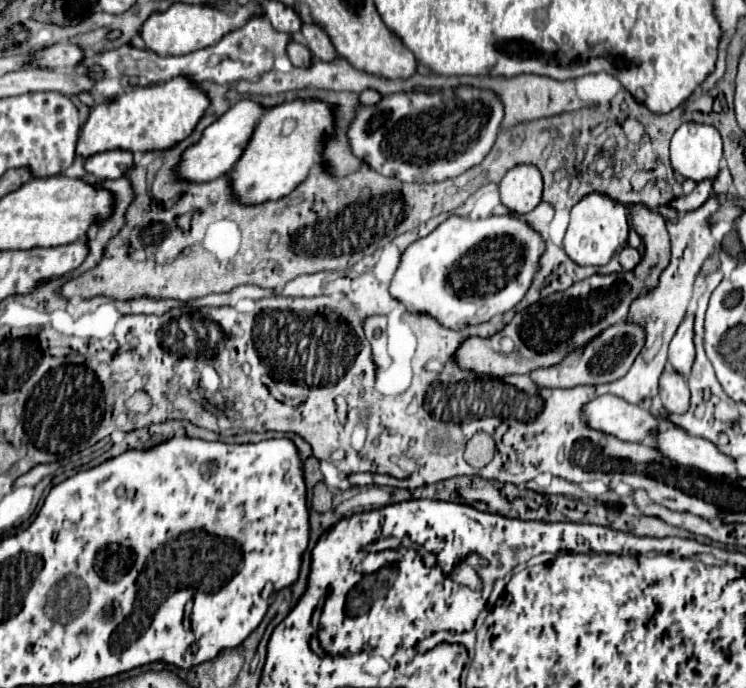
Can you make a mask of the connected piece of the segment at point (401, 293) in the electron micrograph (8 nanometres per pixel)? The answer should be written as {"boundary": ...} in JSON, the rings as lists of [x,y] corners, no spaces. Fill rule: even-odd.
{"boundary":[[[450,216],[426,238],[416,240],[402,254],[402,262],[392,280],[390,292],[410,312],[428,312],[440,324],[452,330],[466,328],[470,324],[488,322],[496,314],[512,310],[532,286],[532,278],[540,270],[540,258],[544,254],[544,238],[536,234],[528,222],[516,216],[490,216],[484,220],[470,220],[462,216]]]}

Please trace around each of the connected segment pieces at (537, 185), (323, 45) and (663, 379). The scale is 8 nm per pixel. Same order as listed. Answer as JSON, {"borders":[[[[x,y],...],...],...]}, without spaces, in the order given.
{"borders":[[[[520,164],[500,182],[500,200],[514,214],[528,214],[542,202],[542,176],[536,166]]],[[[302,24],[302,34],[306,40],[306,46],[312,50],[312,54],[320,60],[332,60],[336,56],[336,50],[326,36],[326,32],[316,24]]],[[[668,362],[662,376],[660,376],[660,392],[658,392],[664,408],[668,412],[676,412],[682,414],[688,410],[688,402],[690,402],[690,392],[688,392],[688,384],[686,378],[682,374],[676,374],[676,370],[672,370],[672,364]]]]}

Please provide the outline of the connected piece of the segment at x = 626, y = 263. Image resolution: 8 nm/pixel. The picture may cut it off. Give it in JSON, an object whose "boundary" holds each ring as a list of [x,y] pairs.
{"boundary":[[[626,246],[626,248],[622,248],[622,250],[618,252],[618,260],[620,260],[620,264],[624,266],[624,270],[632,270],[632,268],[640,262],[638,250],[632,248],[632,246]]]}

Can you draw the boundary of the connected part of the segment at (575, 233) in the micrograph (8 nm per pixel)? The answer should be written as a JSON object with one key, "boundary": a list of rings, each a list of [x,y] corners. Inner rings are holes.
{"boundary":[[[586,194],[570,210],[570,226],[564,236],[564,250],[576,264],[602,266],[608,264],[612,254],[626,244],[628,238],[628,220],[626,206],[608,198],[606,194]]]}

